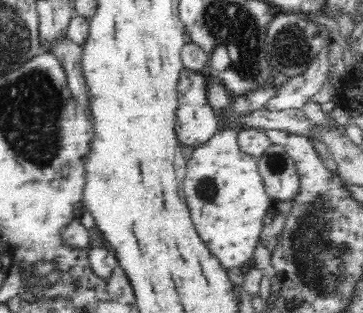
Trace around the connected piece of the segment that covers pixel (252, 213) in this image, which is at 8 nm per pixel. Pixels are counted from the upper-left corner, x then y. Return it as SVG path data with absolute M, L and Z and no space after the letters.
M227 127L188 154L183 192L191 220L214 256L217 256L221 263L234 273L256 264L259 258L263 257L261 234L270 208L271 197L266 193L258 160L258 157L242 152L238 142L238 129Z

